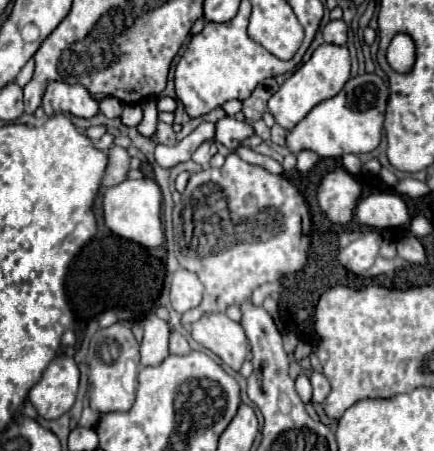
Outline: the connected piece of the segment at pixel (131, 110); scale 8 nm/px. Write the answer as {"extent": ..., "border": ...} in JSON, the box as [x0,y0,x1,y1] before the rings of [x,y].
{"extent":[121,105,143,127],"border":[[[125,105],[125,113],[121,115],[121,121],[125,127],[135,127],[143,117],[143,111],[139,109],[139,105]]]}

